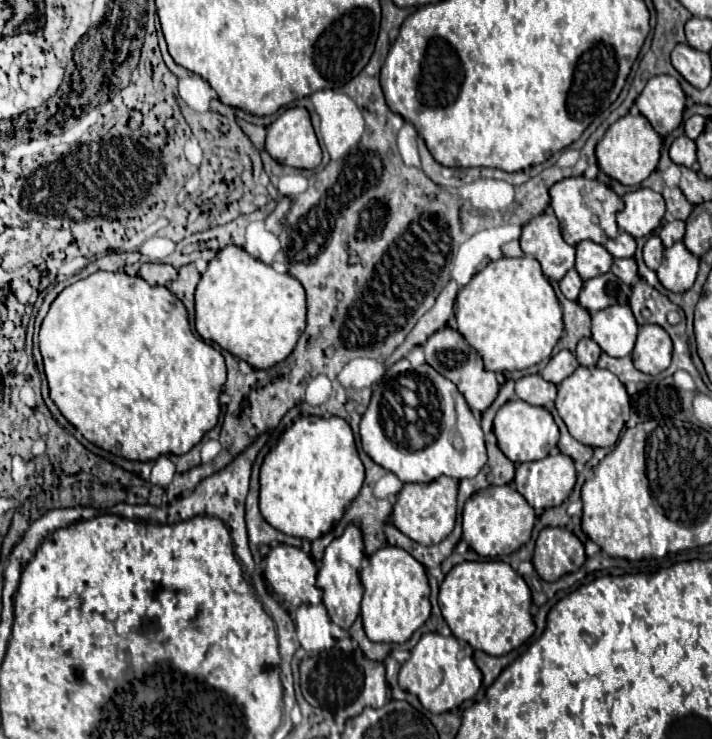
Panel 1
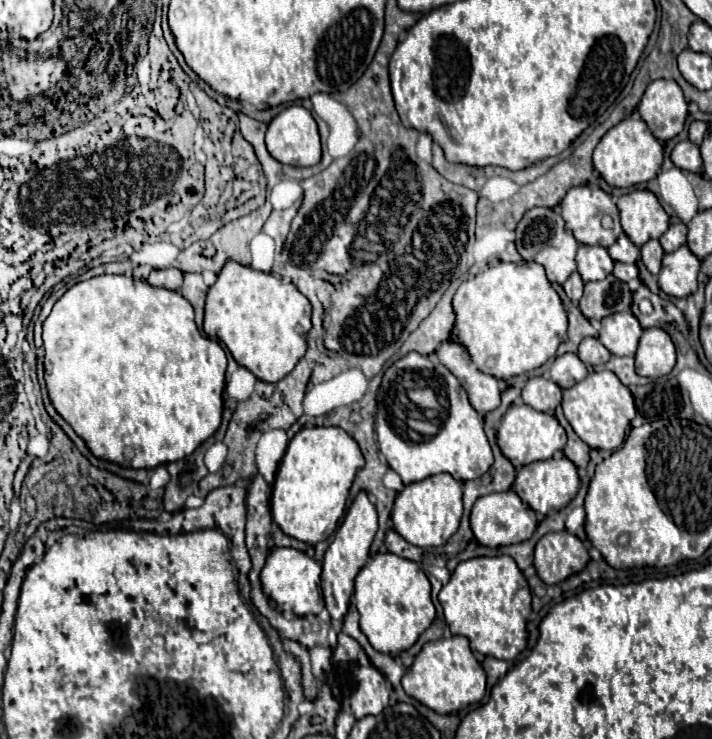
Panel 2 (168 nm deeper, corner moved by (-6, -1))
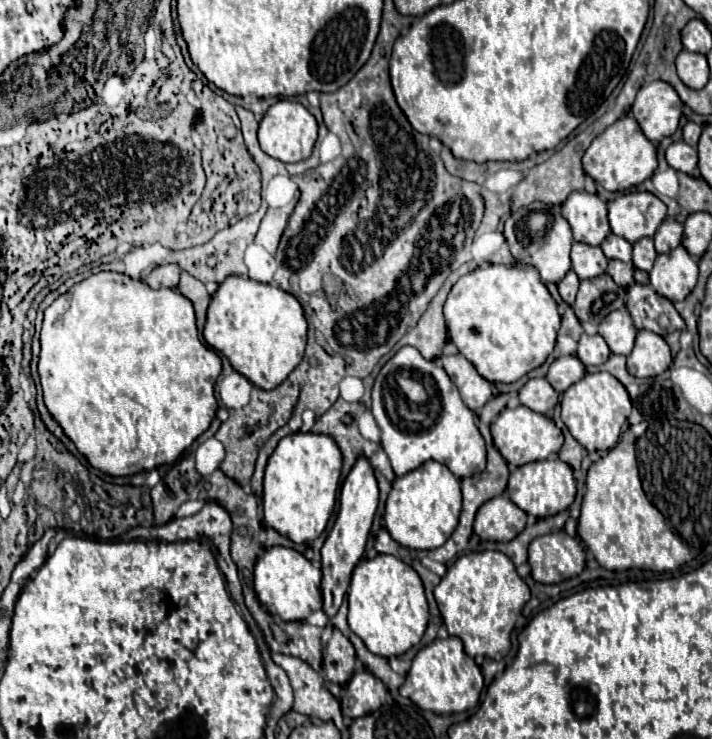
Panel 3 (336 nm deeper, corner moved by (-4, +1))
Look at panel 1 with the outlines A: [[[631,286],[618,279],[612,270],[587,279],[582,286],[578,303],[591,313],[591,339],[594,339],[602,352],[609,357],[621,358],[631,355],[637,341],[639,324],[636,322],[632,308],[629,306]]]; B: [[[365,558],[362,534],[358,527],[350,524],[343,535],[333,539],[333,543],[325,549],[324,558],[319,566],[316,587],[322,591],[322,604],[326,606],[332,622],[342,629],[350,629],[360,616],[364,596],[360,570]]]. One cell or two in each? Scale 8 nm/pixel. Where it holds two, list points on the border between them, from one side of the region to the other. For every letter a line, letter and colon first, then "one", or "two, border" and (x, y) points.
A: two, border (628, 304), (614, 303), (591, 314)
B: one

